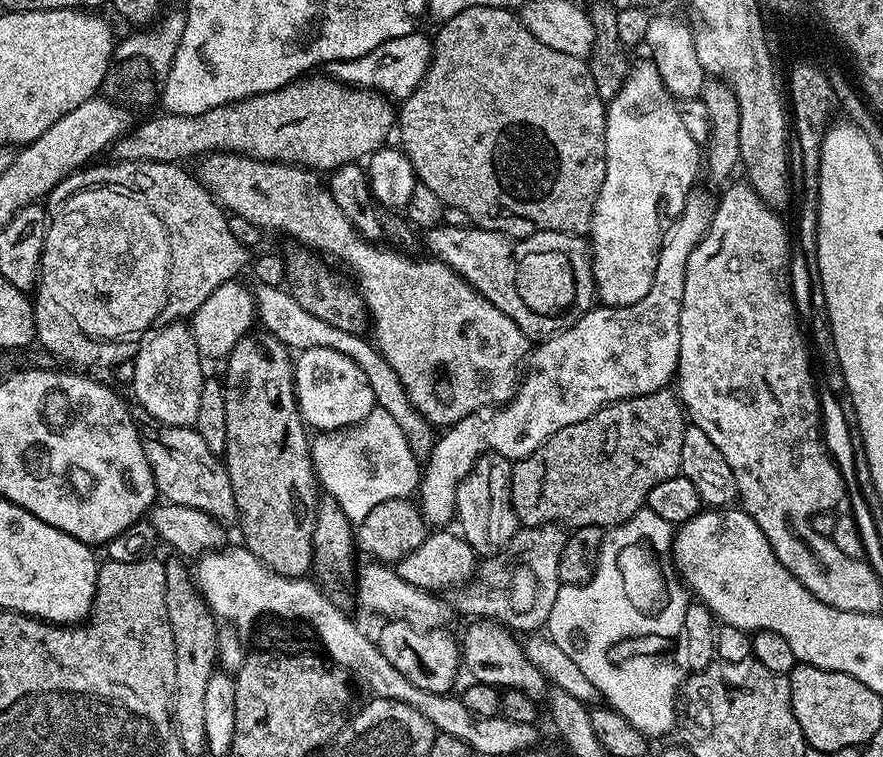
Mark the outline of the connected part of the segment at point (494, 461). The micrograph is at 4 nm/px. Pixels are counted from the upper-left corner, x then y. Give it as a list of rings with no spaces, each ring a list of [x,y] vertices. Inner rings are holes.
[[[487,452],[476,460],[476,465],[468,471],[468,476],[456,491],[456,519],[459,535],[475,551],[477,557],[487,558],[501,552],[515,538],[518,521],[512,509],[512,466],[513,461],[505,456]]]

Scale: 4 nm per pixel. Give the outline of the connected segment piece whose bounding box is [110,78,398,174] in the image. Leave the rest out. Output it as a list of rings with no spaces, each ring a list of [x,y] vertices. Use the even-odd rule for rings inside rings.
[[[301,78],[273,92],[223,104],[214,110],[206,110],[206,114],[159,114],[125,132],[112,145],[111,159],[180,164],[191,156],[200,158],[209,150],[215,150],[250,156],[254,160],[295,164],[328,174],[343,164],[363,161],[385,147],[387,140],[384,139],[398,120],[397,109],[387,99],[377,98],[364,90],[353,90],[331,79],[308,79],[312,78]],[[247,132],[248,140],[243,140]]]

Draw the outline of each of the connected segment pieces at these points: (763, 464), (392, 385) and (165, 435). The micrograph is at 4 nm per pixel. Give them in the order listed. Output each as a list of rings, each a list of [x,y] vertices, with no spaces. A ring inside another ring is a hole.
[[[741,182],[741,184],[729,183],[727,187],[723,189],[724,193],[721,194],[720,200],[715,201],[714,211],[712,213],[712,221],[710,226],[706,230],[706,234],[698,242],[698,246],[694,246],[694,250],[690,254],[690,262],[686,262],[686,286],[682,289],[682,314],[680,315],[680,345],[678,346],[678,366],[676,367],[676,376],[678,377],[678,384],[680,380],[680,388],[678,387],[678,395],[681,404],[684,405],[684,410],[687,419],[691,421],[693,425],[696,425],[710,438],[711,442],[714,442],[717,446],[719,453],[726,458],[726,463],[730,466],[730,469],[736,470],[734,476],[740,476],[740,482],[737,484],[737,488],[748,488],[748,484],[752,484],[752,488],[756,488],[756,496],[760,496],[760,492],[764,492],[770,498],[779,498],[784,500],[784,504],[788,504],[788,508],[792,508],[792,512],[796,512],[796,508],[804,508],[804,512],[810,512],[812,514],[812,508],[819,508],[821,512],[831,512],[837,506],[836,503],[844,496],[844,480],[840,477],[840,472],[836,469],[836,464],[832,461],[832,456],[828,453],[828,448],[824,445],[824,440],[820,437],[820,400],[816,397],[816,384],[812,381],[812,368],[808,365],[808,352],[810,356],[810,348],[806,343],[806,336],[800,333],[800,324],[796,321],[796,304],[792,301],[792,280],[788,277],[788,259],[794,256],[794,252],[788,249],[788,232],[784,229],[784,224],[780,221],[781,213],[777,209],[772,208],[766,202],[762,202],[762,198],[754,191],[752,185],[747,182]]]
[[[257,283],[252,293],[256,303],[257,319],[259,323],[262,322],[261,327],[265,331],[278,338],[294,352],[324,348],[336,350],[350,358],[366,374],[366,382],[370,382],[370,390],[374,390],[374,398],[378,407],[386,410],[386,414],[392,415],[394,422],[398,422],[402,434],[406,434],[406,442],[410,442],[412,453],[417,458],[427,458],[431,454],[438,439],[437,433],[432,425],[422,418],[422,414],[418,414],[418,410],[410,402],[400,379],[394,374],[393,367],[382,358],[380,352],[369,339],[363,335],[340,330],[340,328],[320,320],[314,314],[304,310],[285,289]]]
[[[160,426],[155,430],[156,444],[145,443],[144,453],[154,474],[157,493],[167,503],[202,510],[217,522],[235,521],[237,513],[234,490],[231,489],[225,463],[217,453],[210,450],[210,446],[206,446],[206,442],[202,442],[202,434],[198,434],[192,426]]]

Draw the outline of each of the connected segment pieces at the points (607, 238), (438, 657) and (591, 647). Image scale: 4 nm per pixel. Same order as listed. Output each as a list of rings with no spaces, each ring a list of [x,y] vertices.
[[[643,59],[629,67],[624,84],[606,104],[606,178],[594,206],[590,229],[592,277],[599,303],[606,308],[630,306],[634,302],[642,302],[642,298],[650,294],[654,270],[658,266],[664,216],[679,216],[684,199],[693,191],[696,171],[702,168],[701,145],[690,138],[682,123],[679,107],[666,90],[651,59]]]
[[[393,620],[383,625],[385,628],[378,635],[378,643],[382,654],[386,654],[386,662],[390,662],[390,666],[394,666],[394,670],[398,670],[398,674],[406,674],[406,678],[410,678],[410,682],[414,682],[414,686],[422,686],[422,690],[427,692],[451,693],[452,688],[456,684],[456,675],[462,672],[462,648],[452,636],[447,636],[444,630],[429,630],[426,628],[417,628],[411,624],[407,624],[404,620]]]
[[[645,506],[640,511],[635,512],[624,524],[615,525],[604,533],[604,541],[600,547],[600,557],[596,563],[596,573],[586,584],[561,584],[558,590],[558,598],[554,602],[554,610],[550,610],[550,618],[546,625],[546,635],[558,646],[558,650],[562,650],[567,654],[574,666],[578,666],[578,670],[582,670],[582,674],[586,674],[586,678],[590,678],[590,682],[594,682],[594,686],[600,692],[601,697],[606,701],[607,707],[613,708],[618,714],[622,714],[622,718],[626,718],[626,722],[630,722],[630,726],[634,730],[638,730],[641,736],[651,738],[651,736],[664,736],[668,731],[675,729],[678,724],[678,697],[682,687],[682,675],[680,676],[681,665],[676,665],[676,660],[671,656],[672,639],[679,637],[683,630],[683,619],[686,618],[687,608],[690,600],[687,595],[676,592],[673,596],[668,596],[668,584],[664,581],[664,568],[660,565],[660,556],[667,557],[672,547],[672,538],[674,535],[673,525],[668,524],[662,518],[658,518],[658,514],[654,514]]]

